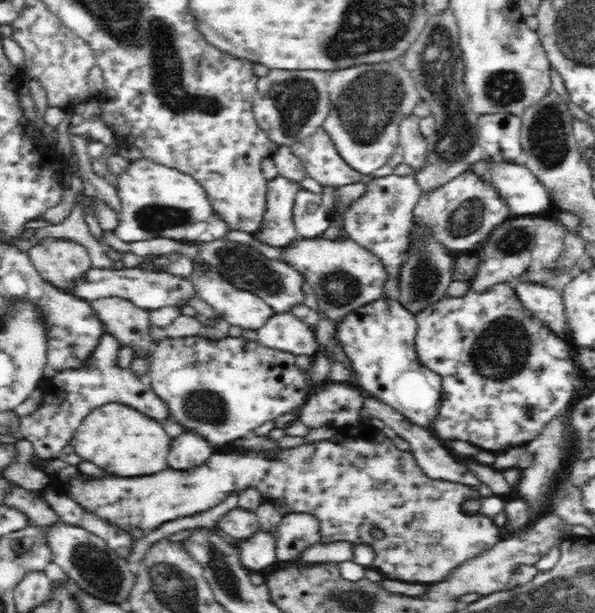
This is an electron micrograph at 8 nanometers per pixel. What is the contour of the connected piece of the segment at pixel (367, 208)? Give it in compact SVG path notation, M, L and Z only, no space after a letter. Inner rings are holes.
M415 172L410 175L391 174L385 177L373 177L366 184L367 195L357 201L348 212L343 213L344 227L349 238L380 255L388 265L393 280L398 280L400 267L404 262L401 251L407 245L407 231L411 225L411 211L417 197L421 195L422 187Z

